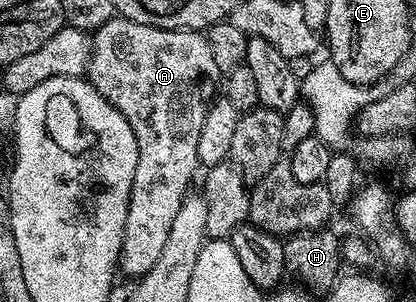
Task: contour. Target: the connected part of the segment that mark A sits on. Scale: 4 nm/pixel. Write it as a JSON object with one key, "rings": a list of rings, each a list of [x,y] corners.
{"rings":[[[110,17],[107,25],[103,25],[98,31],[92,32],[91,38],[93,41],[93,52],[89,58],[87,78],[92,83],[93,88],[106,101],[111,105],[115,105],[115,109],[119,109],[119,113],[123,113],[123,117],[127,117],[127,121],[135,133],[135,141],[139,145],[139,161],[135,165],[135,181],[131,185],[131,197],[129,198],[129,208],[127,209],[127,225],[123,229],[123,245],[121,246],[119,267],[122,272],[125,270],[127,274],[133,275],[132,277],[140,277],[148,273],[151,265],[155,265],[155,261],[159,261],[159,253],[163,253],[163,245],[167,241],[167,233],[171,233],[171,221],[175,221],[175,213],[179,213],[179,205],[190,190],[189,182],[192,181],[193,174],[199,171],[197,161],[199,132],[203,129],[203,117],[207,115],[209,104],[213,102],[218,94],[219,72],[215,65],[215,57],[211,57],[211,45],[208,38],[199,31],[164,31],[151,25],[139,25],[139,21]]]}

